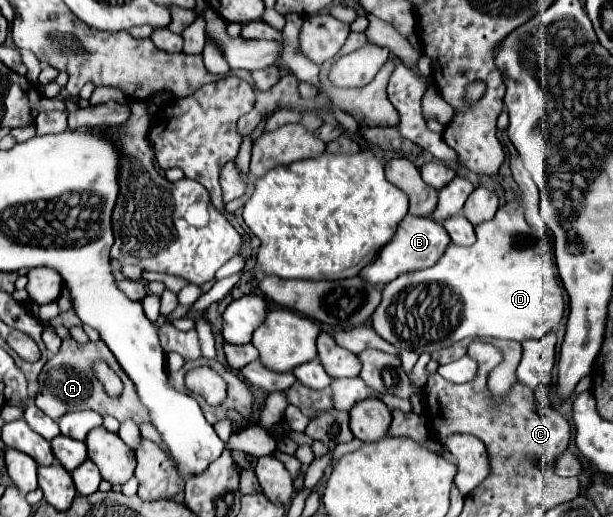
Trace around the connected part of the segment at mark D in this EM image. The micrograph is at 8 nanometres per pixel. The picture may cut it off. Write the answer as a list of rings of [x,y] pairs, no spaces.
[[[520,203],[502,205],[492,221],[480,223],[476,227],[476,237],[478,241],[470,247],[458,247],[450,243],[446,253],[432,267],[410,271],[390,281],[382,291],[380,305],[372,313],[374,331],[398,349],[434,353],[466,337],[526,341],[544,337],[550,329],[558,327],[566,303],[554,265],[552,241],[546,233],[540,233],[526,223]]]

